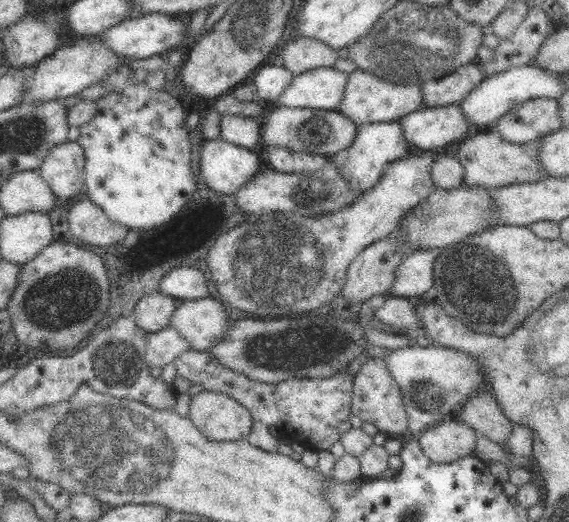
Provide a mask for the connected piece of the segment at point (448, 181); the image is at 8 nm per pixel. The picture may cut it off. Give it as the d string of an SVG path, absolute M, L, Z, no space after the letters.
M444 151L438 153L430 169L434 185L445 191L465 187L464 172L464 167L457 158Z

